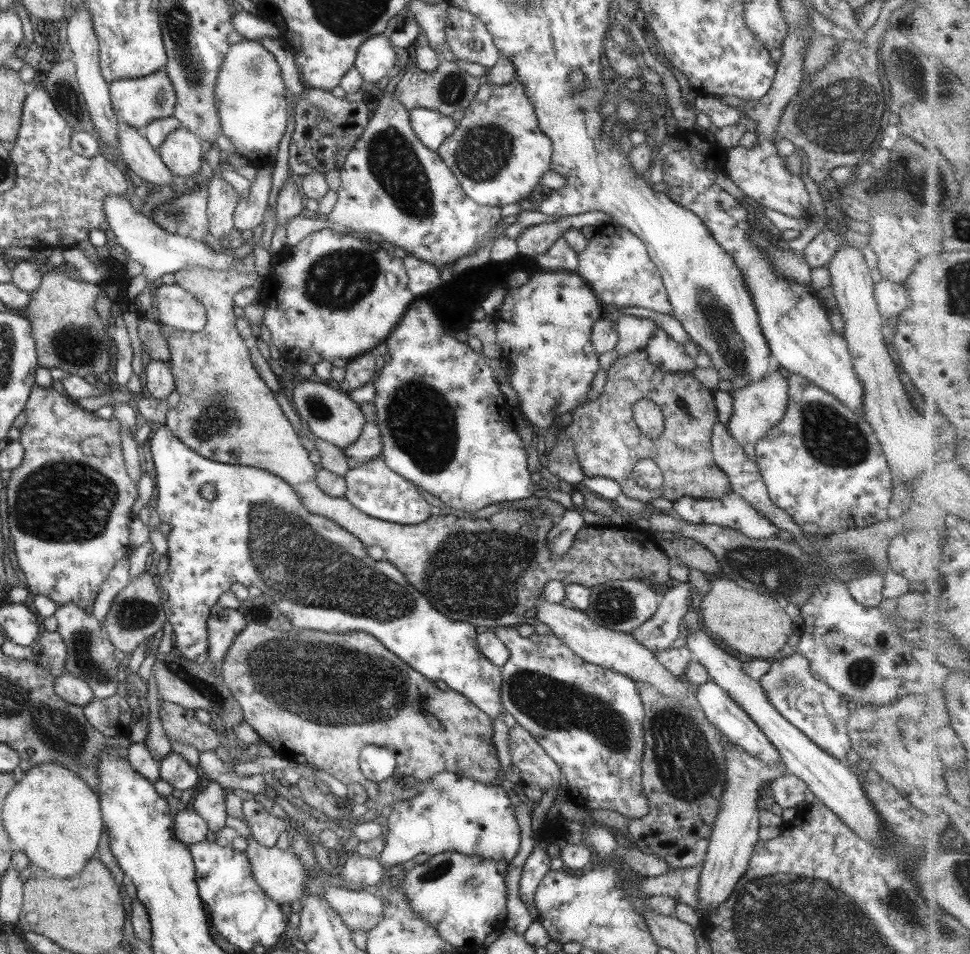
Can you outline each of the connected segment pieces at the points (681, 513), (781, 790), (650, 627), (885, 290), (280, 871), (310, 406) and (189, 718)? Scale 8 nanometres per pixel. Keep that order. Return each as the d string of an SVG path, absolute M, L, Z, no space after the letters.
M734 490L730 494L726 494L724 498L712 499L693 499L692 497L682 497L673 503L675 516L680 519L701 524L715 524L719 527L731 528L740 531L742 534L753 539L766 539L778 536L779 529L774 526L766 516L762 516L752 504L748 504L740 494L736 494Z
M788 772L774 778L770 784L772 796L782 809L813 804L816 799L806 783Z
M690 582L662 590L658 611L630 634L638 644L652 653L669 651L680 636L680 625L692 602L693 586Z
M882 279L874 284L874 296L877 302L879 313L884 320L891 316L899 316L906 308L910 308L911 302L909 293L901 283Z
M250 836L247 840L245 852L251 864L252 875L258 886L266 892L266 896L280 906L291 905L298 900L302 902L304 888L306 888L306 883L309 882L309 874L306 874L305 867L302 865L302 861L298 859L298 855L281 850L276 845L273 847L261 845L254 836Z
M302 379L295 387L292 394L296 412L303 424L314 436L344 449L358 440L362 434L362 426L366 424L366 418L358 403L352 401L345 392L333 390L329 385L319 382L317 379Z
M162 700L159 716L169 740L176 740L179 744L190 744L201 753L214 751L219 746L220 734L212 724L201 724L194 710Z

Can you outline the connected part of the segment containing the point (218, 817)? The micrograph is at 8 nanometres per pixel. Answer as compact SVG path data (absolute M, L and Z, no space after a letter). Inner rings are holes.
M210 780L193 802L192 810L207 822L210 832L220 832L221 828L227 826L226 792L220 783Z

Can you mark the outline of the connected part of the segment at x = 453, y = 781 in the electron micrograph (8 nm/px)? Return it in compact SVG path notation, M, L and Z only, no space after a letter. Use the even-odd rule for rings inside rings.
M442 771L418 784L418 795L392 804L384 850L377 857L384 866L404 864L418 854L460 852L498 862L510 862L521 843L516 809L507 790L458 773Z

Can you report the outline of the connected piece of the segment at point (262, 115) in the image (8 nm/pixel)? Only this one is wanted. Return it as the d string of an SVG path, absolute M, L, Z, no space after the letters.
M243 39L230 45L230 51L220 67L218 85L216 85L217 113L221 121L221 130L224 137L236 147L236 151L242 157L248 159L249 165L256 169L265 167L277 160L279 144L287 129L287 88L283 81L281 68L276 57L262 43L250 39Z

